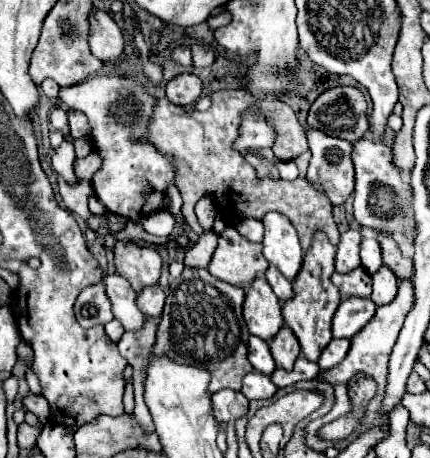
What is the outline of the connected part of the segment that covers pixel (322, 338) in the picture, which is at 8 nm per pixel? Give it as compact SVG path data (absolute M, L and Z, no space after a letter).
M317 234L313 240L311 250L305 254L303 258L303 266L297 274L297 278L293 280L293 296L287 304L283 304L283 318L285 324L293 328L295 336L299 338L301 344L301 352L305 354L307 360L317 362L321 350L329 344L331 336L331 320L333 314L341 302L339 290L331 284L331 274L335 272L333 268L333 260L335 260L335 246L329 244L329 240L325 238L325 234Z

